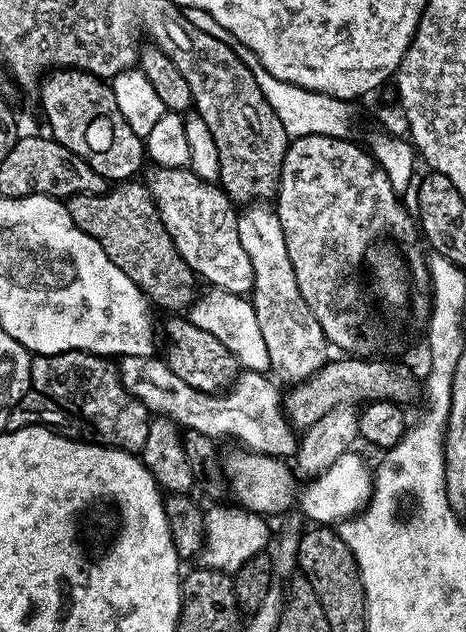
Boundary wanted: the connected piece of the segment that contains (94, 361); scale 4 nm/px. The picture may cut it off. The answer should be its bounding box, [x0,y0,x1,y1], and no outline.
[31,352,152,453]

